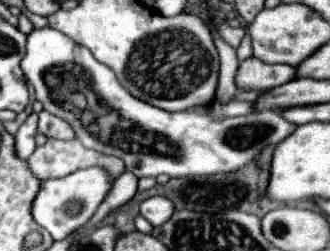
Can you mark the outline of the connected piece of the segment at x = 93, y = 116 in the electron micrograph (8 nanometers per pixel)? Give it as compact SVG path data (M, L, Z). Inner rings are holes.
M40 28L28 34L22 72L34 86L36 100L44 104L44 110L66 120L86 148L122 158L126 170L138 178L158 174L192 178L236 172L254 162L266 146L276 146L296 130L274 110L262 110L242 118L214 118L210 112L196 110L176 114L158 110L134 98L108 66L92 58L90 50L52 28Z

